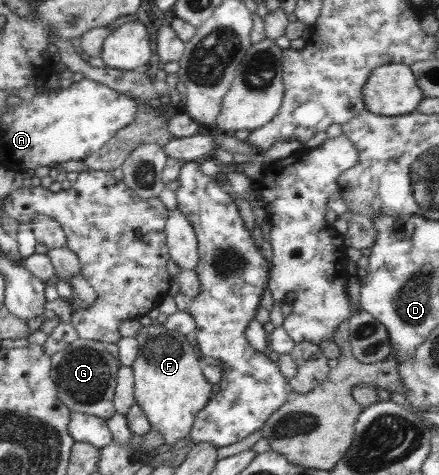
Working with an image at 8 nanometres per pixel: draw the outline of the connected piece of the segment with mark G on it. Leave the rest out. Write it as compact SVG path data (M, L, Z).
M77 338L70 343L63 351L58 351L51 356L52 379L58 388L60 401L71 411L88 415L95 415L100 419L110 419L115 413L114 394L116 391L117 370L122 366L119 358L114 357L104 342L92 339Z

